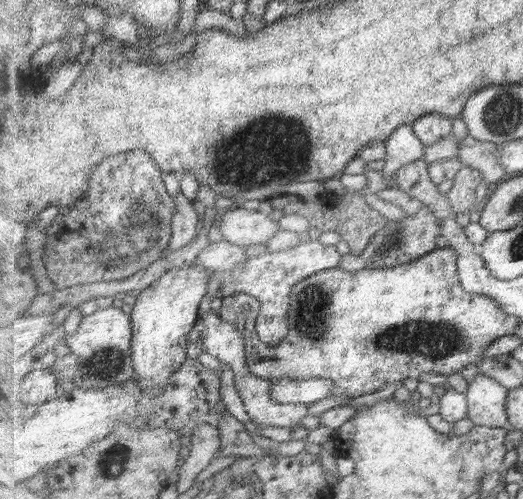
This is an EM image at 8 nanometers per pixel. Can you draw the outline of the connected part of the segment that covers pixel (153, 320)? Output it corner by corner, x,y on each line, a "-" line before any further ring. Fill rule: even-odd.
195,263
185,270
170,268
168,274
164,274
160,280
156,280
136,296
136,303
130,312
133,324
131,358
135,372
135,377
130,381
136,381
145,393
157,393
170,382
171,376
180,370
180,366
187,358
188,334
192,332
194,324
202,318
201,302
208,293
208,269

